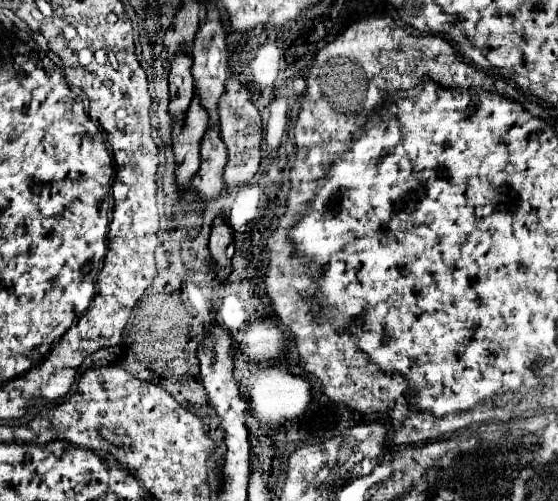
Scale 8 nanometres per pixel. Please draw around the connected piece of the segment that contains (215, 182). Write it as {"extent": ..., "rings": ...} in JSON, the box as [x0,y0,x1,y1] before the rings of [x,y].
{"extent":[192,125,228,199],"rings":[[[218,125],[212,129],[206,129],[202,137],[202,147],[200,147],[200,169],[192,177],[192,185],[198,189],[202,199],[214,199],[222,189],[222,173],[224,165],[228,161],[228,149],[220,137]]]}

